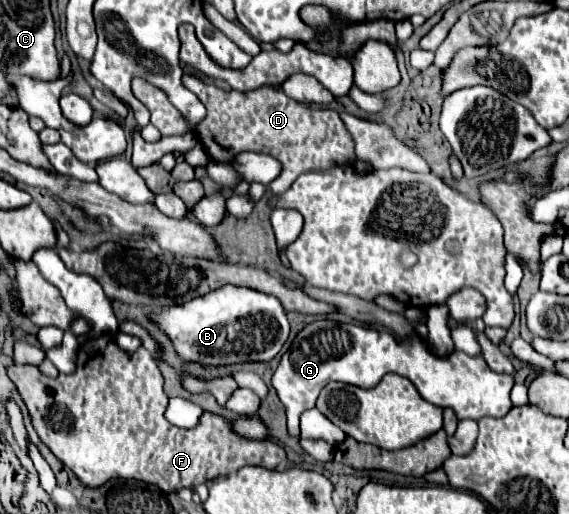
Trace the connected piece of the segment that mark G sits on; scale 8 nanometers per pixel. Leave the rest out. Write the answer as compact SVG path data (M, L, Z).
M316 320L298 332L272 376L272 386L286 408L288 432L298 436L300 414L314 408L320 390L328 382L346 382L360 388L372 388L388 372L406 376L424 400L442 408L454 408L458 420L480 420L484 416L502 418L512 408L510 390L514 386L514 378L510 374L490 370L480 356L472 358L456 350L444 358L438 358L418 336L412 342L402 338L396 340L396 336L386 330L372 330L334 320Z

